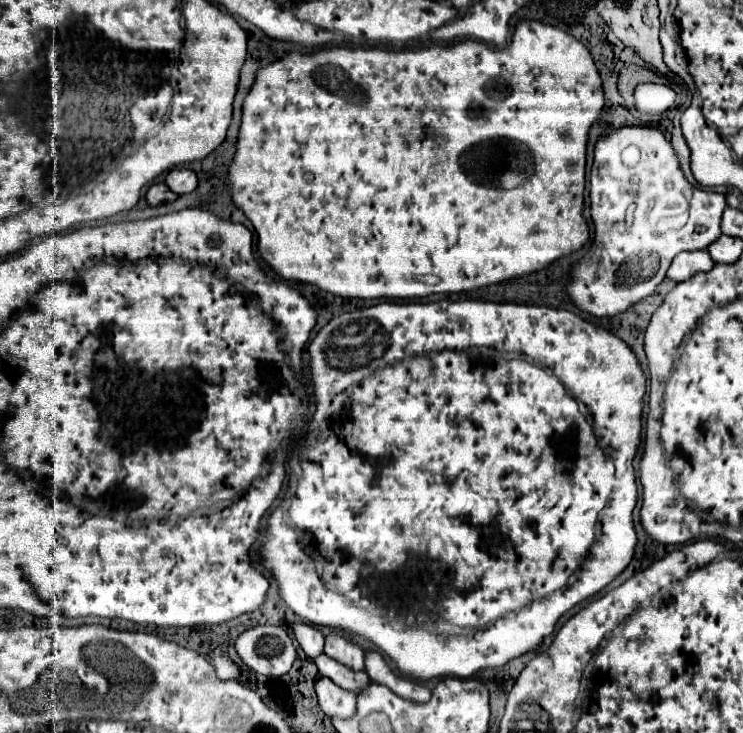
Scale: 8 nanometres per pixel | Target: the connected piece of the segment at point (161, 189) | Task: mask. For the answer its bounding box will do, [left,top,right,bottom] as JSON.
[146,183,178,207]

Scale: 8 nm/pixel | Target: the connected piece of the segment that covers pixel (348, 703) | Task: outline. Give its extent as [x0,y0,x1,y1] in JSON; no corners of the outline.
[316,677,356,717]

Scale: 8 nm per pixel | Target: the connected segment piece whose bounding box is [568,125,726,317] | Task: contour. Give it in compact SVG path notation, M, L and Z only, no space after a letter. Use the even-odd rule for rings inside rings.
M652 125L620 127L614 133L602 137L596 143L594 163L590 171L590 215L598 233L594 233L594 243L588 255L572 269L568 293L574 305L594 317L612 317L626 311L630 305L650 295L662 283L672 259L680 251L706 249L722 235L720 219L724 209L724 195L698 189L684 179L676 153L672 145L664 139L660 129ZM654 223L660 223L658 237L654 235ZM590 267L594 269L592 277L586 275Z

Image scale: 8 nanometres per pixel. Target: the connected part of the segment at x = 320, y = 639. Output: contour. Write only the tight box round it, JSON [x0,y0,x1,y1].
[294,623,324,659]

